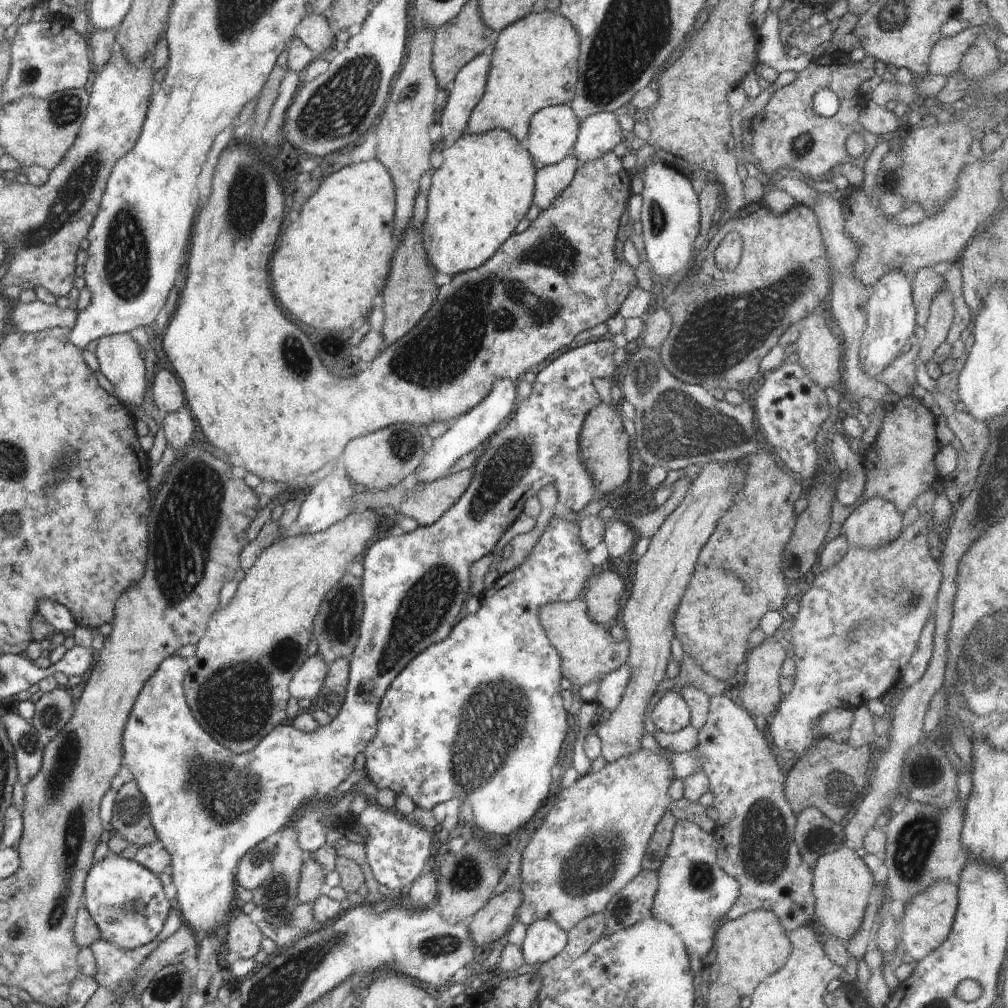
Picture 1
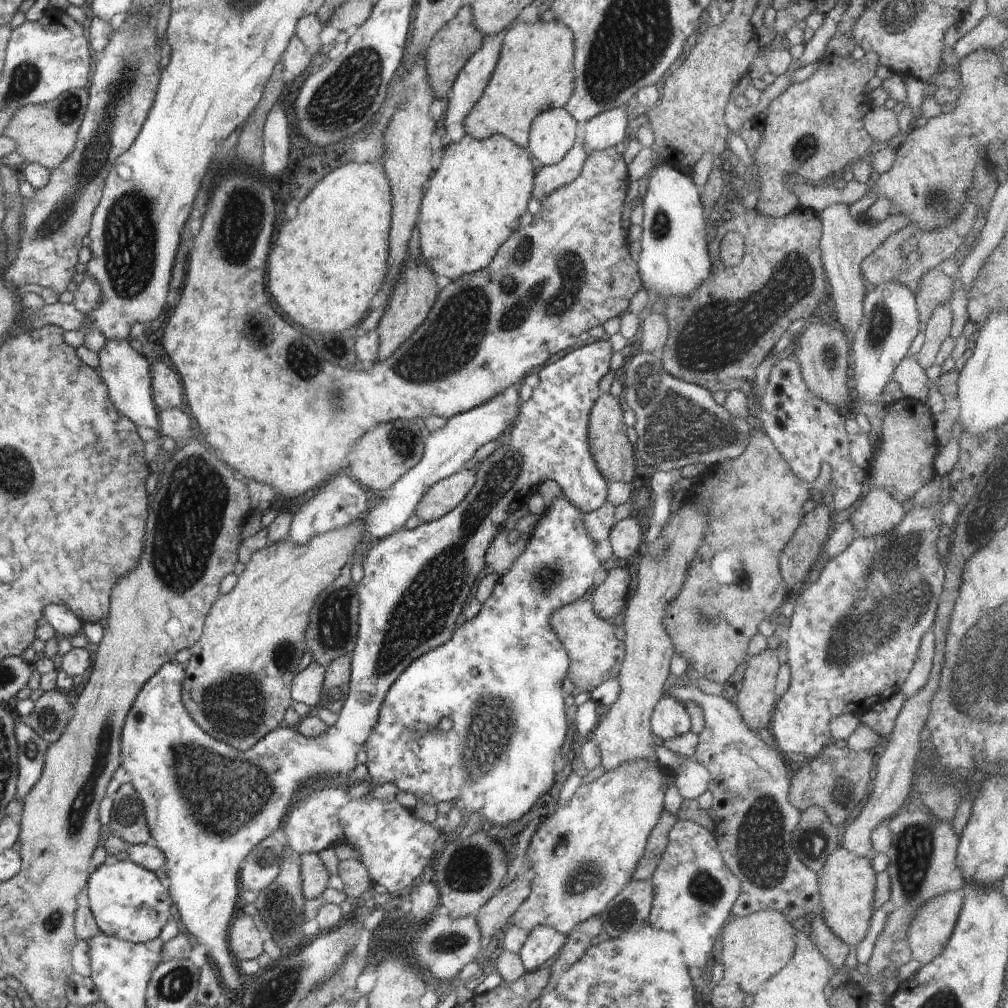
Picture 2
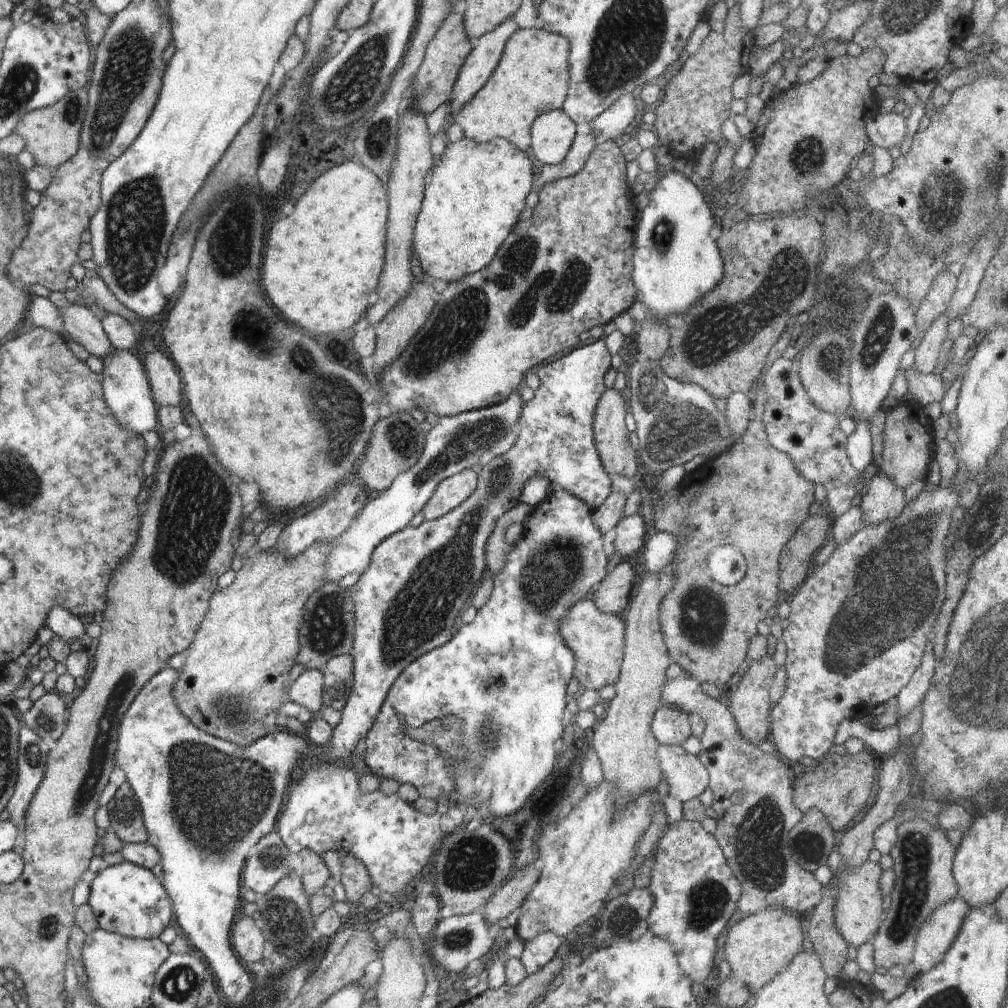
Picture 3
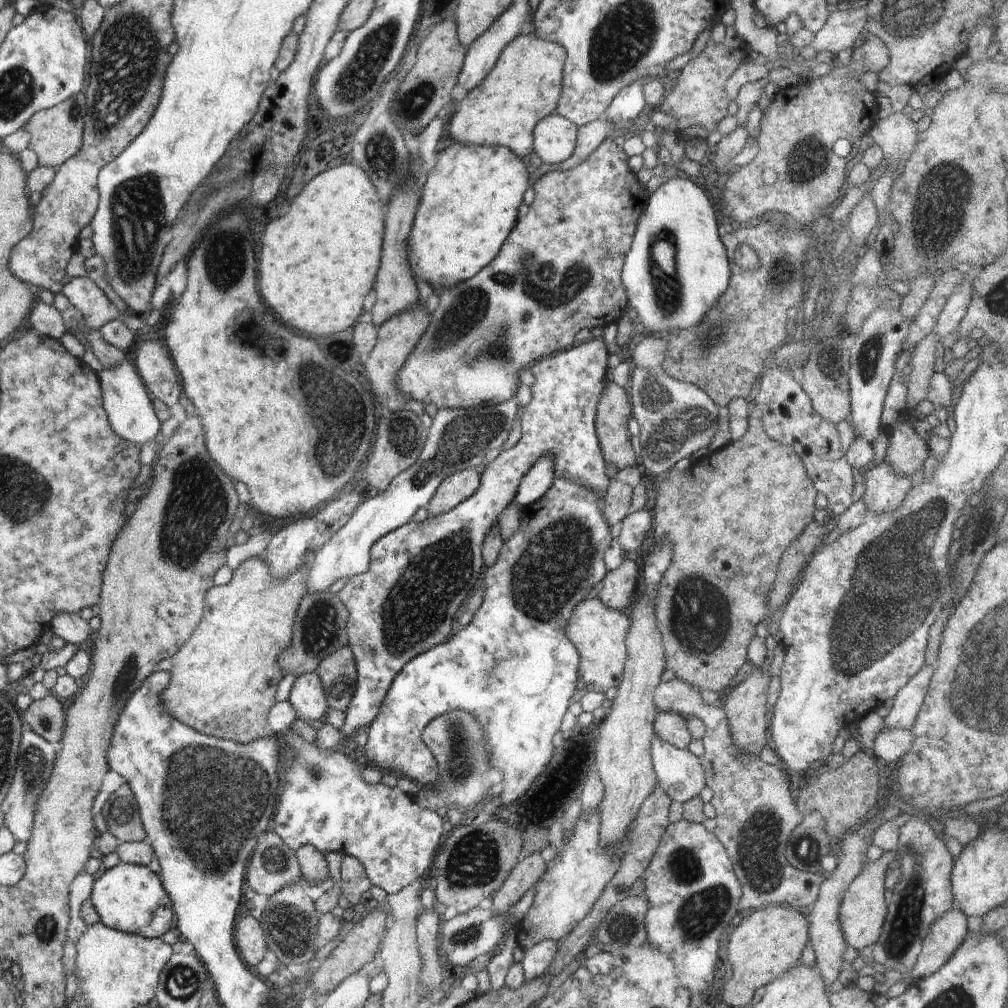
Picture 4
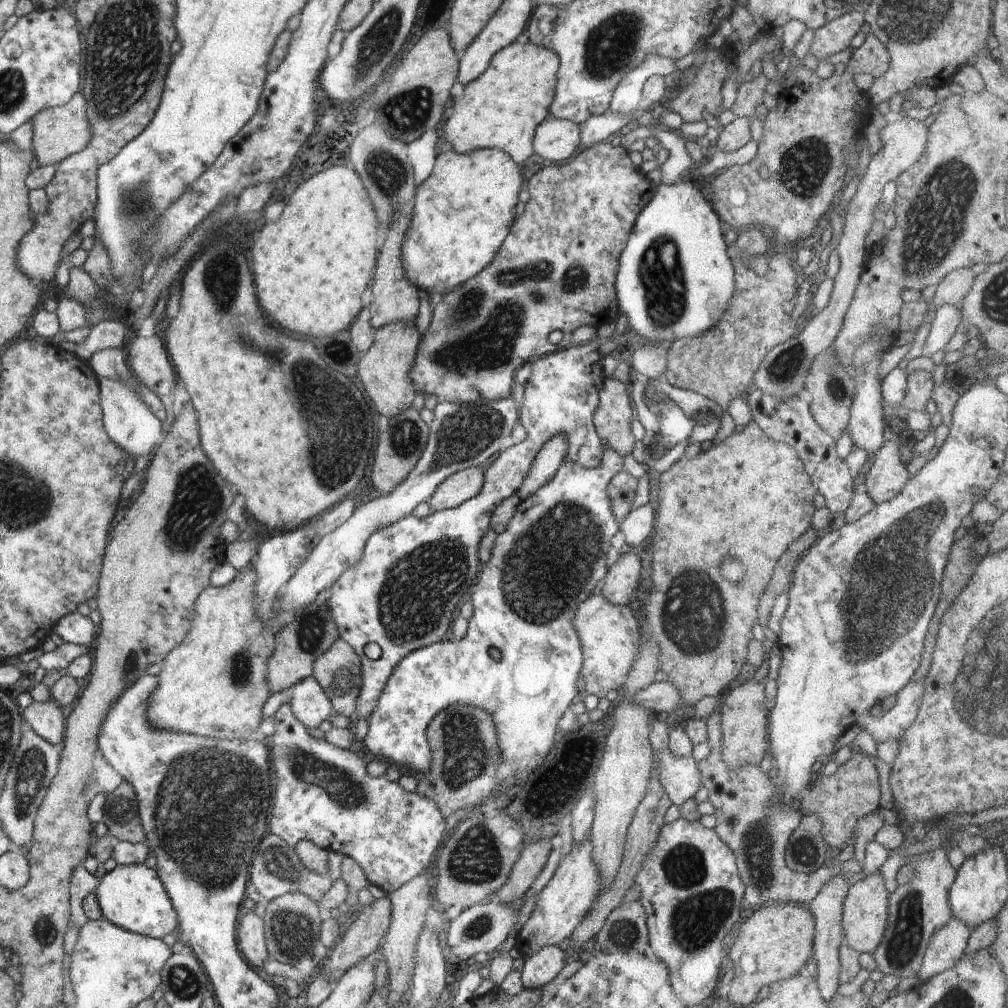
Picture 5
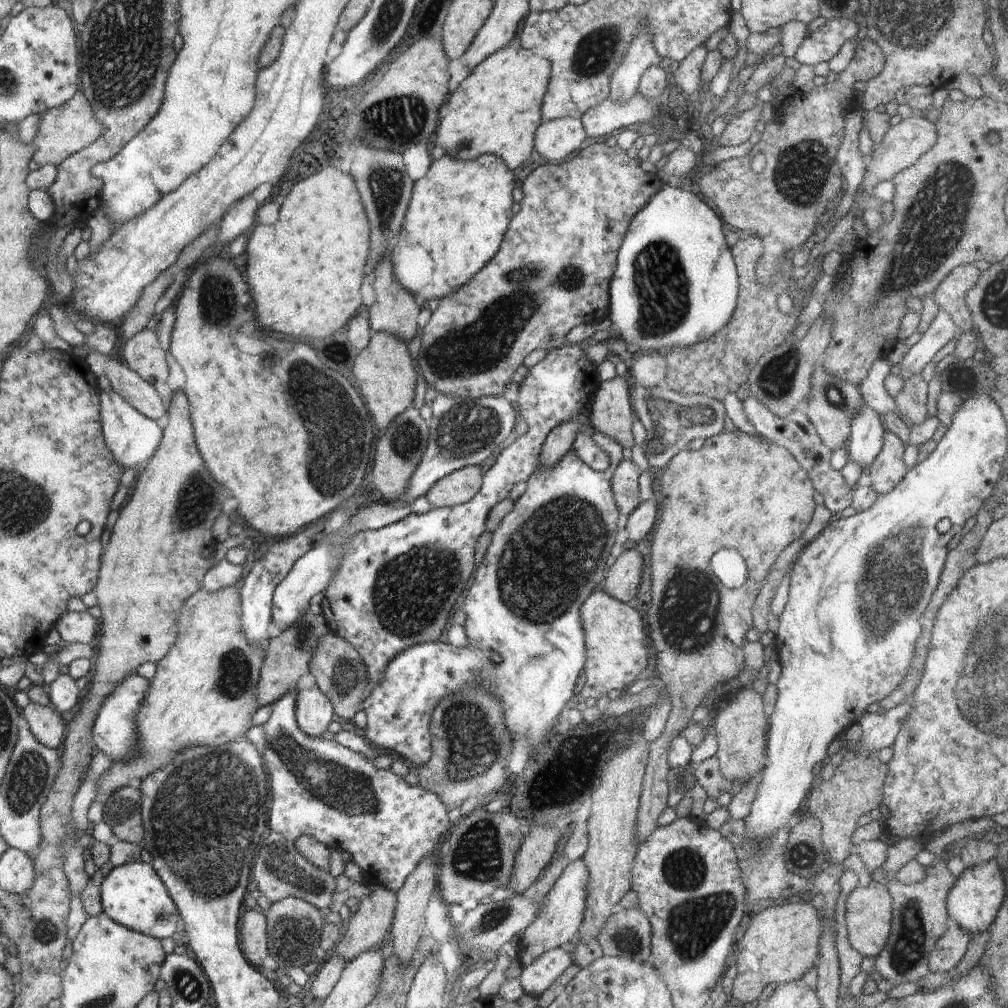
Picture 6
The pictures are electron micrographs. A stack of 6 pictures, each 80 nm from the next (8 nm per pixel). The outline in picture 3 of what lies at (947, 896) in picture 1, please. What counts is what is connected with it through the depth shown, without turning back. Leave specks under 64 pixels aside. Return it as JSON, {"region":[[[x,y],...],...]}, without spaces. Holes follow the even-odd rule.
{"region":[[[958,896],[936,907],[927,916],[918,931],[911,960],[915,975],[929,971],[943,959],[960,930],[968,909],[967,902]]]}

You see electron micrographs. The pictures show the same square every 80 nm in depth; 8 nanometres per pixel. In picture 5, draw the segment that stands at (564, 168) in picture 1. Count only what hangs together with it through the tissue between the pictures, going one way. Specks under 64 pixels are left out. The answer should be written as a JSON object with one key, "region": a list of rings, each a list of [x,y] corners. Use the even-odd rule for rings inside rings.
{"region":[[[608,110],[603,115],[594,115],[579,124],[581,143],[580,148],[587,149],[595,143],[601,143],[602,140],[607,140],[610,136],[620,132],[622,127],[635,118],[635,115],[621,115]]]}

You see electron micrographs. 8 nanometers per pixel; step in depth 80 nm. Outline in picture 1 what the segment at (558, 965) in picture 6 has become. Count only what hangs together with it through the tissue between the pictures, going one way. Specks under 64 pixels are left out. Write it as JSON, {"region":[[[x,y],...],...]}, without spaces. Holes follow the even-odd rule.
{"region":[[[541,918],[529,924],[522,943],[527,968],[548,962],[558,956],[567,943],[567,932],[553,920]]]}

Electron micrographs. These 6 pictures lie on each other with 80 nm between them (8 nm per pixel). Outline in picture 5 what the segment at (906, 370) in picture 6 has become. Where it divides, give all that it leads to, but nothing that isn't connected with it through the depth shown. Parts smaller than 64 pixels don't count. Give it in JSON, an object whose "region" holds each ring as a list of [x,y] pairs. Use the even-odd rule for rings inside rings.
{"region":[[[942,305],[936,310],[921,354],[931,358],[938,350],[943,351],[961,320],[961,310],[954,305]]]}

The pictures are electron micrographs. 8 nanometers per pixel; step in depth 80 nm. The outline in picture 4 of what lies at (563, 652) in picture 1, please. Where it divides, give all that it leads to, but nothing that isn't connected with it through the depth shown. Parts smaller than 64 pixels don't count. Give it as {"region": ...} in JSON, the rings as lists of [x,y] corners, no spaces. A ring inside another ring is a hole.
{"region":[[[595,595],[579,602],[574,607],[574,614],[568,620],[565,633],[578,651],[579,676],[586,682],[586,690],[605,694],[608,689],[616,690],[618,688],[627,659],[625,638],[630,625],[628,612],[615,611],[605,607]]]}

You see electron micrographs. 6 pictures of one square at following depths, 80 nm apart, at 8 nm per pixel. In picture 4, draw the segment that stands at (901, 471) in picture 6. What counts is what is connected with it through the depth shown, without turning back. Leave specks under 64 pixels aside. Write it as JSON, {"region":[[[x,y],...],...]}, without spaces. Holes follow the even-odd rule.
{"region":[[[885,460],[878,467],[868,468],[862,475],[866,486],[862,500],[869,517],[900,508],[911,489],[911,478],[896,476]]]}

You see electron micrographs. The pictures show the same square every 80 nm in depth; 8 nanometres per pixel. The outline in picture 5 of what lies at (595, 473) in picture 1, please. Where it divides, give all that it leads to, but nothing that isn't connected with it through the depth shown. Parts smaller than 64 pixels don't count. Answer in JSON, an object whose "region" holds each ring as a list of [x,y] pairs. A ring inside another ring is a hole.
{"region":[[[605,377],[599,392],[599,405],[593,416],[603,446],[615,450],[622,458],[632,454],[635,442],[630,423],[635,420],[636,412],[626,390],[626,384]]]}

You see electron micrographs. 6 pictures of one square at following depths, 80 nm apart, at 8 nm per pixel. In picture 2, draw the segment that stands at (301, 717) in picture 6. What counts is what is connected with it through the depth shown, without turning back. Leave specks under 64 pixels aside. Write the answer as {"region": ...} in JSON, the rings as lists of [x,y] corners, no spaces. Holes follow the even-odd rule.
{"region":[[[314,660],[298,671],[291,684],[291,697],[294,702],[304,702],[315,712],[321,699],[324,679],[325,668]]]}

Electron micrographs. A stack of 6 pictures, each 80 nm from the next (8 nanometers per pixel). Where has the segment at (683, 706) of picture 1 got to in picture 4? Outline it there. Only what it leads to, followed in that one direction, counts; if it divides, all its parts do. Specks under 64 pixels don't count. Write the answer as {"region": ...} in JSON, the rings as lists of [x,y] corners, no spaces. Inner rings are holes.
{"region":[[[659,711],[655,716],[653,729],[662,740],[676,748],[688,748],[692,740],[687,727],[688,718],[681,711]]]}

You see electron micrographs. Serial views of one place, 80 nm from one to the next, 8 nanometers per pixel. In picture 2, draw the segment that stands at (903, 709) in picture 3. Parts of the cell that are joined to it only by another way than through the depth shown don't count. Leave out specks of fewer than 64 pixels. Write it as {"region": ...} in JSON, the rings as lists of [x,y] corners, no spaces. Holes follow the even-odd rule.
{"region":[[[930,629],[922,635],[916,660],[902,685],[901,691],[905,694],[906,699],[908,697],[912,698],[913,694],[927,683],[934,655],[935,634]]]}

